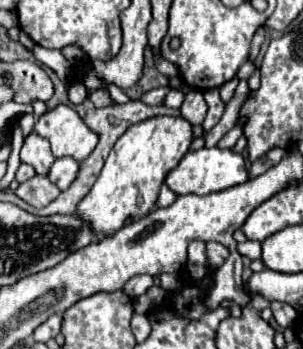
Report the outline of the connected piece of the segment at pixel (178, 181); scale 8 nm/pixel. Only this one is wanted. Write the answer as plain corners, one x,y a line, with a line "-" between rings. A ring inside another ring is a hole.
204,147
198,151
190,151
182,157
182,161
178,163
178,167
174,167
164,183
176,193
176,195
188,195
188,193
196,193
196,195
208,195
214,191
224,191
230,189
234,185
246,183
248,181
248,171
246,171
246,161
240,153
234,153
232,149
218,149
218,147

